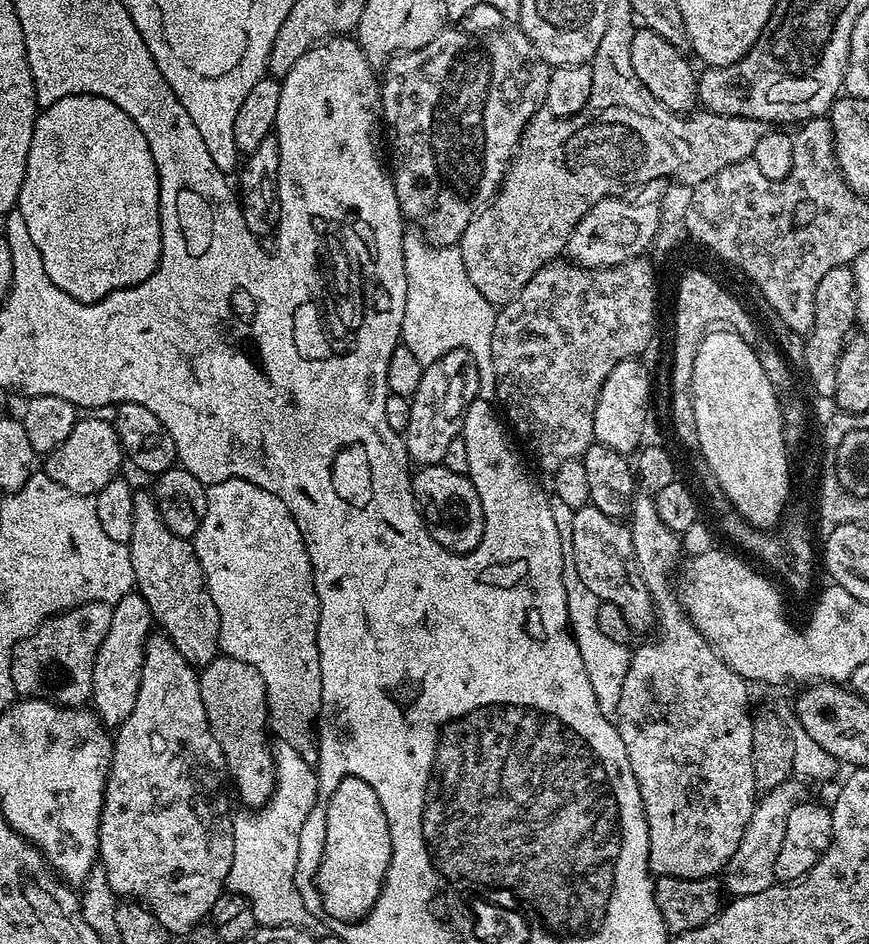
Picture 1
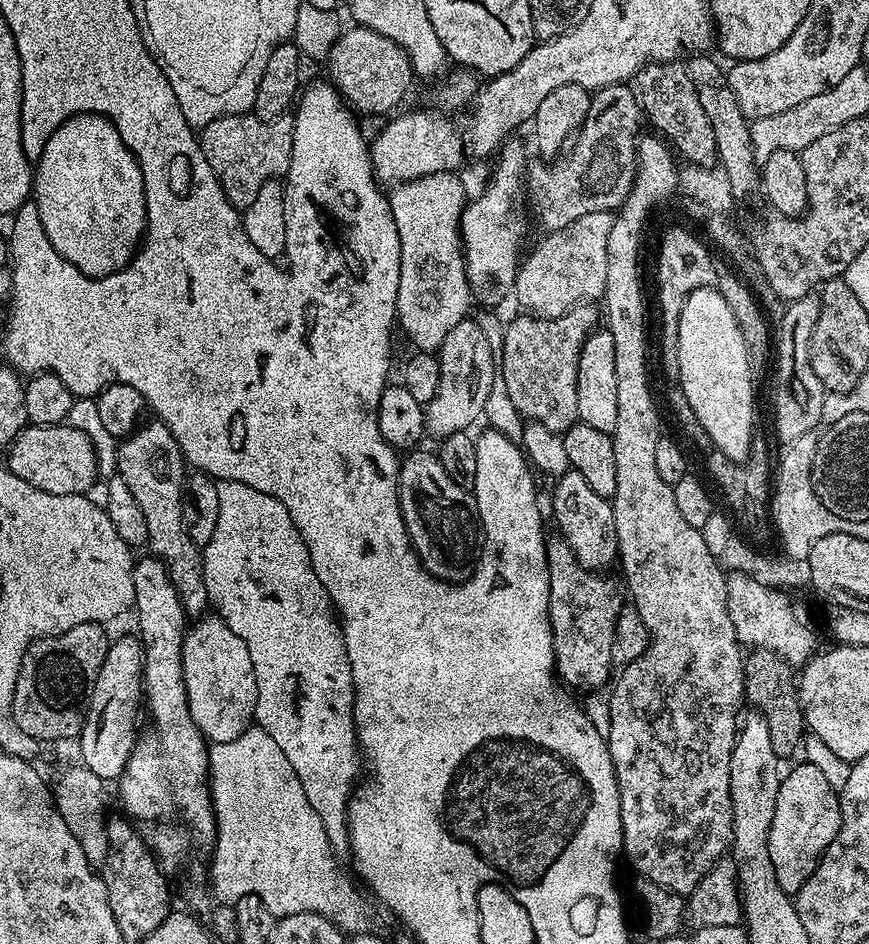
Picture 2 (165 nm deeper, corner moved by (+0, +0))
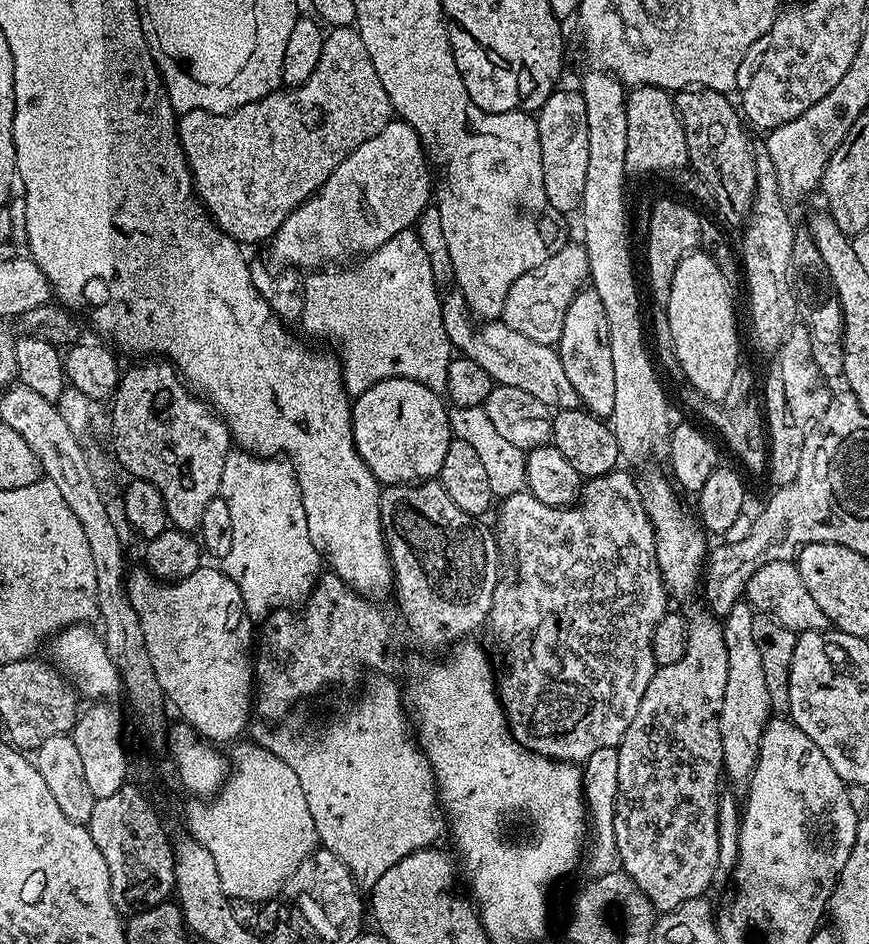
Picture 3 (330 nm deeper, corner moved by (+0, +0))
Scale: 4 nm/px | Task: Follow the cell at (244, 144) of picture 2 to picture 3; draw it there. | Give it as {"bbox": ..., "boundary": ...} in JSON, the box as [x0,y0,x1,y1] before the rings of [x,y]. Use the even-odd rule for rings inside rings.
{"bbox":[176,27,394,246],"boundary":[[[355,27],[332,28],[325,35],[322,58],[318,58],[318,66],[314,66],[314,74],[310,74],[310,78],[306,78],[306,82],[302,82],[302,86],[271,92],[269,96],[258,102],[250,102],[246,106],[226,114],[214,114],[206,110],[190,110],[179,117],[176,133],[180,136],[180,145],[184,151],[188,169],[192,172],[192,185],[196,187],[196,195],[200,197],[200,203],[208,209],[209,216],[215,220],[217,226],[227,236],[234,238],[237,244],[241,246],[249,246],[248,244],[260,244],[263,240],[264,243],[271,241],[282,226],[282,222],[286,222],[288,215],[299,204],[309,200],[330,178],[330,174],[334,174],[336,167],[347,156],[354,154],[354,150],[358,150],[358,146],[362,146],[362,142],[366,142],[366,138],[374,138],[374,134],[378,134],[378,130],[382,130],[382,126],[389,124],[392,119],[394,119],[392,103],[370,62],[370,54],[366,54],[366,46],[362,42],[359,32],[356,31]]]}

